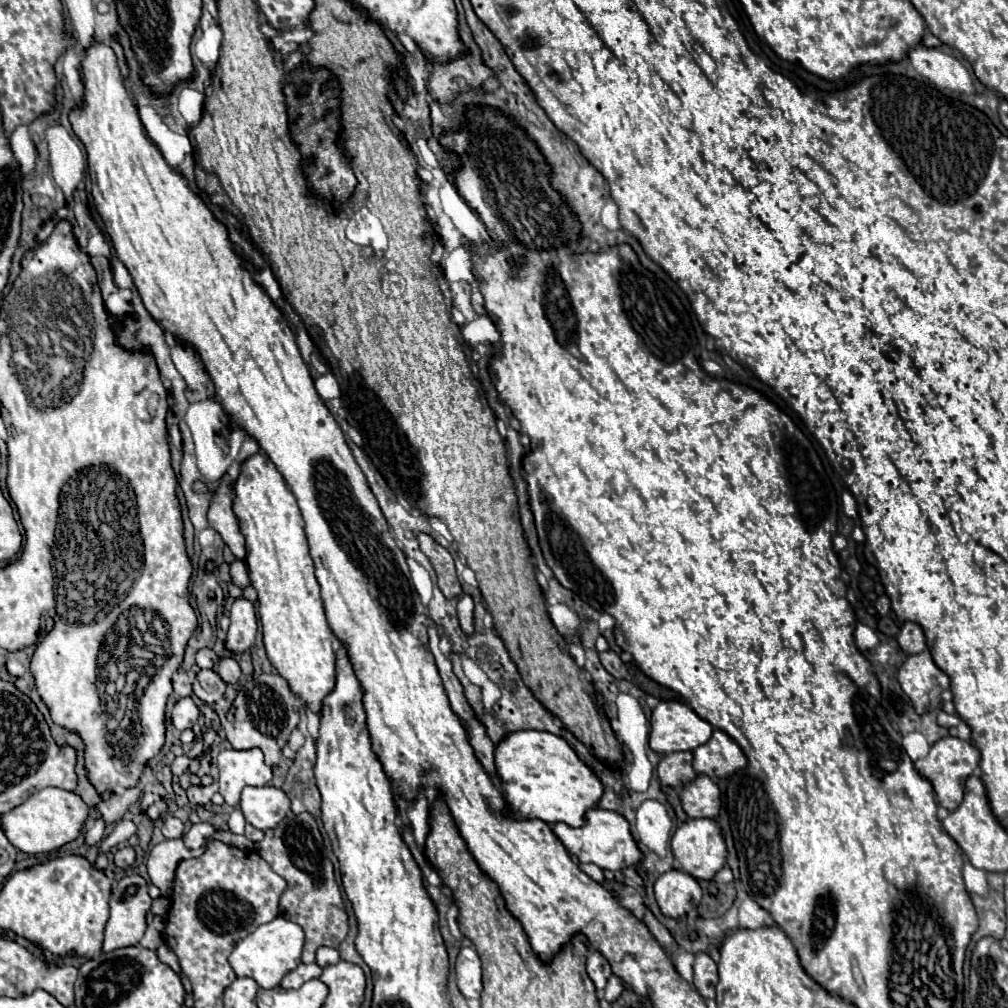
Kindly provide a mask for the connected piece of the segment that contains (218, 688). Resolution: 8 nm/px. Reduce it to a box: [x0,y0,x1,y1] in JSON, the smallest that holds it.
[194,669,226,703]

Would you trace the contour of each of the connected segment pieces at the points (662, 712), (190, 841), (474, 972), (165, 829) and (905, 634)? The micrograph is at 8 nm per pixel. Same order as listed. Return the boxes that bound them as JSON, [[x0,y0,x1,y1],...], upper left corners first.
[[650,701,712,755],[184,823,216,849],[456,947,482,999],[162,815,184,839],[896,623,926,655]]

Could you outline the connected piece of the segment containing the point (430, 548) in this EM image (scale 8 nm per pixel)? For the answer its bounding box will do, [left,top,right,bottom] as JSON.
[418,533,462,599]

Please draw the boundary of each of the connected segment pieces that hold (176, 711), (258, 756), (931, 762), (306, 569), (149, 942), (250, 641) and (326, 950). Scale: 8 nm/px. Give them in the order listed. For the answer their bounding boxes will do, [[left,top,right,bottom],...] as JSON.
[[172,697,200,731],[218,749,272,807],[914,737,980,811],[234,453,336,715],[140,917,164,951],[226,597,258,653],[316,947,340,967]]

